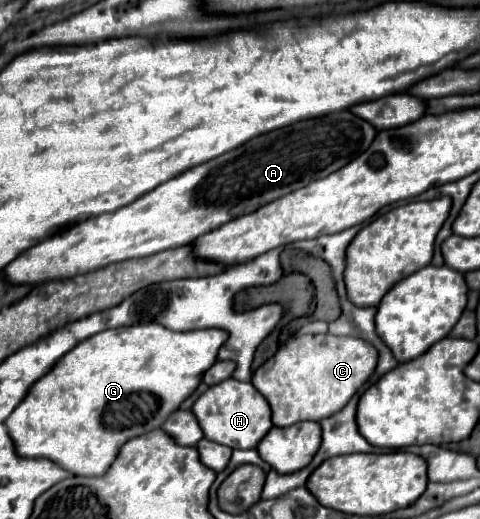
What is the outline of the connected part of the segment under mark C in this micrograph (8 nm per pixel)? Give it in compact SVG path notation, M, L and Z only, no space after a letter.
M302 334L290 338L252 376L256 390L272 408L272 422L278 428L296 422L320 422L344 408L354 392L366 382L378 364L378 352L370 342L354 336Z

